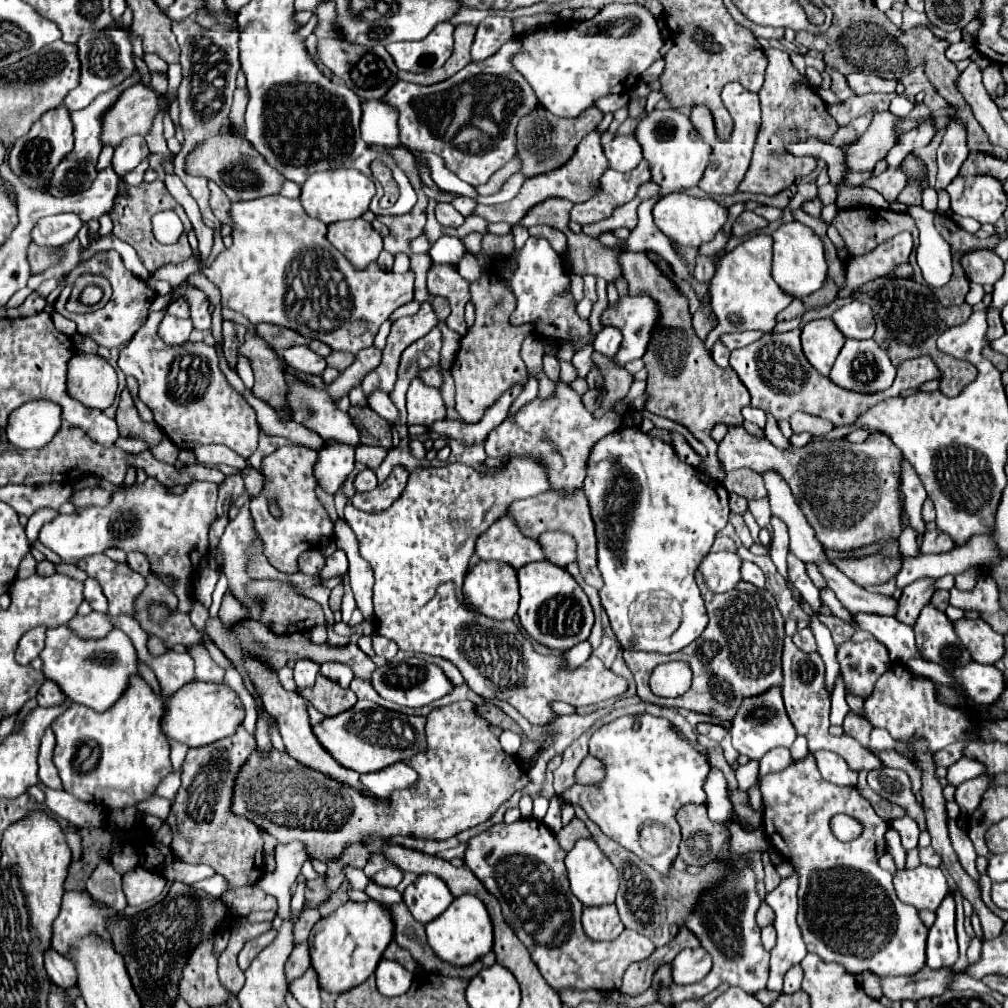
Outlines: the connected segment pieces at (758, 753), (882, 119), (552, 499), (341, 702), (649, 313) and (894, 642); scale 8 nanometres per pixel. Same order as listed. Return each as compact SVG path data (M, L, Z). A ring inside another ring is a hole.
M774 685L774 689L768 689L768 693L760 693L758 697L746 697L742 701L738 713L734 715L734 721L730 725L732 745L740 755L748 755L750 759L760 759L766 751L774 747L790 747L796 739L796 731L786 715L780 685Z
M892 111L874 113L874 119L868 127L868 131L852 143L846 155L848 171L872 171L874 165L886 157L886 153L892 149L892 145L898 143L896 125L904 121L902 117L894 115Z
M546 491L538 497L530 497L530 499L520 499L510 503L510 507L506 509L508 517L514 517L514 523L518 525L518 529L522 529L522 535L526 537L538 537L544 531L564 531L570 533L576 541L576 563L580 567L580 575L584 577L584 581L596 589L602 589L602 577L600 571L596 567L596 535L594 535L594 523L590 517L590 509L588 509L588 501L584 497L582 491L574 493L572 497L562 497L556 491Z
M318 675L316 683L310 689L296 689L306 701L310 701L324 717L334 717L352 709L356 695L352 689L342 689L338 683Z
M646 295L622 297L618 307L606 309L602 313L602 325L616 325L624 335L624 341L614 355L614 363L618 367L624 367L628 361L640 359L644 355L656 319L658 307Z
M854 613L852 617L858 629L872 633L880 643L888 647L892 661L908 661L912 657L920 657L914 645L914 633L910 625L890 615Z

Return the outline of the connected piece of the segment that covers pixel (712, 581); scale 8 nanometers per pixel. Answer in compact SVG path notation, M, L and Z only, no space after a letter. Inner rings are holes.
M720 551L720 553L708 553L698 571L704 577L704 583L714 593L730 591L740 581L740 563L742 559L736 553Z

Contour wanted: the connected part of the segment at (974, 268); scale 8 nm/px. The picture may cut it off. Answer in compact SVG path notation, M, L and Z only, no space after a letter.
M990 249L970 251L962 257L962 267L972 283L996 283L1004 273L1004 261Z

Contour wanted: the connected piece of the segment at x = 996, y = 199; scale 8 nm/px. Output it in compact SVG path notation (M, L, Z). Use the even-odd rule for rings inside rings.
M988 175L956 177L946 191L950 196L950 211L954 215L972 217L980 223L996 223L1006 209L1006 193L1002 183Z

